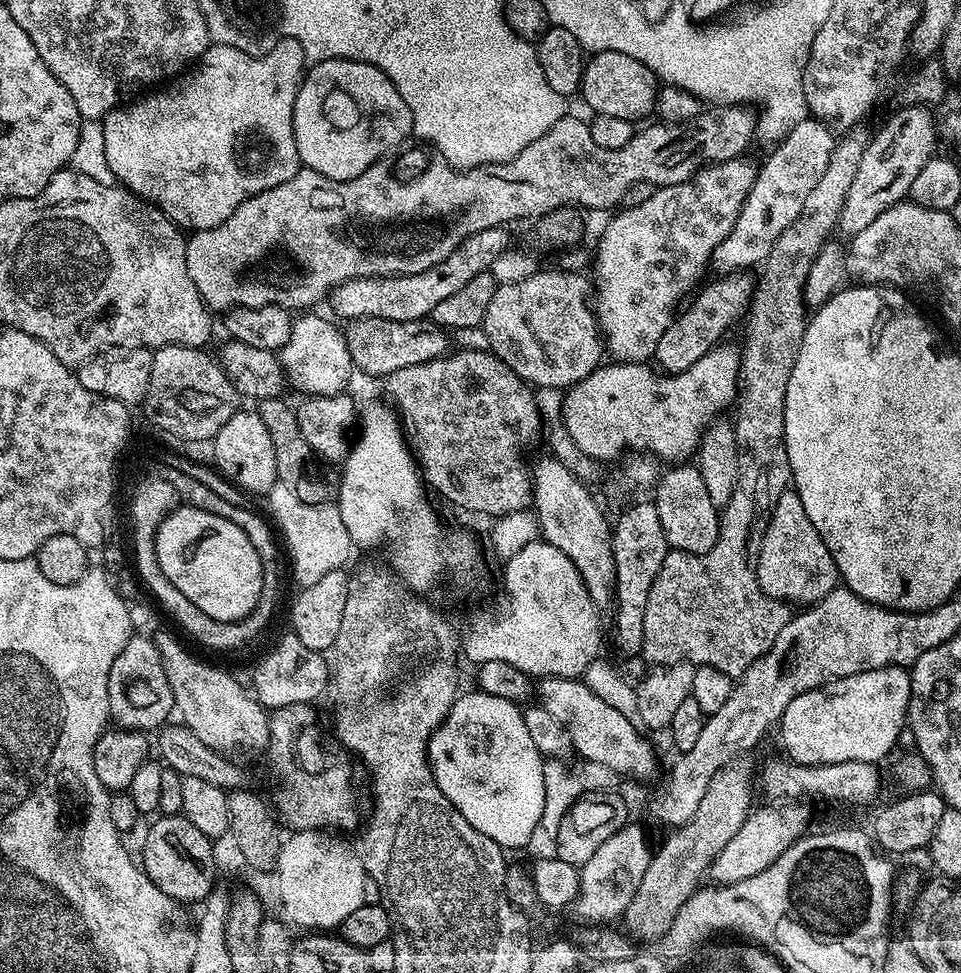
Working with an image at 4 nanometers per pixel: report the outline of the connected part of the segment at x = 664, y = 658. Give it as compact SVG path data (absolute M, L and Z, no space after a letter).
M740 364L740 378L736 390L736 453L738 454L738 474L734 482L734 494L730 502L720 512L720 533L718 542L706 554L690 554L670 550L650 586L646 598L646 610L642 618L642 644L639 655L645 656L652 666L683 664L707 666L722 670L722 674L739 678L755 660L762 658L794 615L793 605L765 596L756 580L756 573L746 554L748 539L752 536L752 526L760 515L771 509L778 497L789 491L792 471L786 458L784 445L784 399L786 386L794 366L746 366Z

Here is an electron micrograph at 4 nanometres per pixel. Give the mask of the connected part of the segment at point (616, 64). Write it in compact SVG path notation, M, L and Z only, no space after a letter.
M598 52L585 63L579 95L588 103L589 113L639 122L643 116L653 115L657 91L656 75L638 62L638 58L617 52Z

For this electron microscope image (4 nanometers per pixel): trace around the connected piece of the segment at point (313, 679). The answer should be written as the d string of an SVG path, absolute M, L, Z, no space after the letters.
M285 634L264 657L252 672L251 691L268 710L285 708L294 704L311 705L330 684L330 664L321 653L302 646L298 637Z

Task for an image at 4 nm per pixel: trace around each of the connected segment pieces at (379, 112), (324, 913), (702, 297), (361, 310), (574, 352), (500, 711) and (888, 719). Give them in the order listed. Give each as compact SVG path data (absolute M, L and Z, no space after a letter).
M334 59L313 63L300 85L294 110L294 136L301 165L331 180L358 178L358 174L365 172L375 160L399 149L407 141L404 139L412 136L412 115L406 102L402 102L402 94L394 90L394 82L376 70L369 70L360 60Z
M299 829L288 835L281 841L274 869L283 915L289 923L302 926L304 930L339 927L366 902L364 892L368 879L359 851L353 843L328 830Z
M748 270L729 272L717 275L715 278L717 280L713 284L705 283L691 297L692 305L681 316L679 313L672 324L666 326L662 338L658 338L654 360L659 371L671 374L688 370L690 366L694 366L694 362L698 362L698 358L702 358L710 349L721 343L725 337L723 335L734 320L740 322L745 319L748 303L752 301L752 292L756 289L753 273Z
M504 226L482 230L461 242L458 250L454 250L454 254L450 254L445 260L420 274L367 276L337 284L328 293L326 304L329 304L344 322L358 318L386 318L394 322L410 322L431 317L434 306L438 306L438 302L450 298L450 294L466 286L470 278L489 271L494 258L509 251L508 231L509 229Z
M537 270L530 278L522 278L522 282L500 284L494 298L490 298L490 306L486 306L482 333L488 339L487 347L491 352L503 364L510 366L510 370L514 370L514 374L518 374L525 384L537 389L568 390L595 368L601 367L602 337L600 326L596 323L596 313L590 303L589 277L580 272L555 271Z
M471 690L465 696L456 696L448 719L436 729L434 736L444 743L444 748L452 752L460 744L460 752L453 756L433 755L430 767L436 777L436 784L453 806L478 830L478 834L486 834L505 850L520 848L532 835L537 835L542 810L544 809L544 766L539 750L526 731L521 709L511 700L494 698L479 690Z
M879 668L798 694L786 706L778 725L787 759L794 764L880 762L895 746L900 731L905 731L911 681L908 668Z

